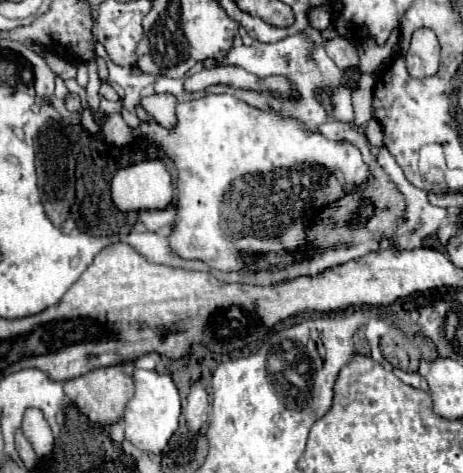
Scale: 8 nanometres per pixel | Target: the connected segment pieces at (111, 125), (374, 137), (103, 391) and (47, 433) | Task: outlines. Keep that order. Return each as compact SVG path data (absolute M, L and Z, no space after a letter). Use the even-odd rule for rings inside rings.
M119 113L111 115L111 117L105 121L103 131L105 131L105 139L107 139L107 143L111 143L111 145L125 147L125 145L133 143L131 127L123 121L123 117L121 117Z
M373 117L369 123L367 123L367 129L365 129L369 141L375 145L375 141L383 141L383 129L379 125L379 121Z
M117 365L117 367L105 367L105 369L95 369L79 379L65 381L65 395L69 401L83 413L87 415L93 423L99 423L101 427L109 427L113 423L119 423L123 419L125 405L129 403L133 395L133 379L129 375L129 365Z
M27 409L23 417L22 430L39 457L47 457L53 451L53 433L39 409Z

